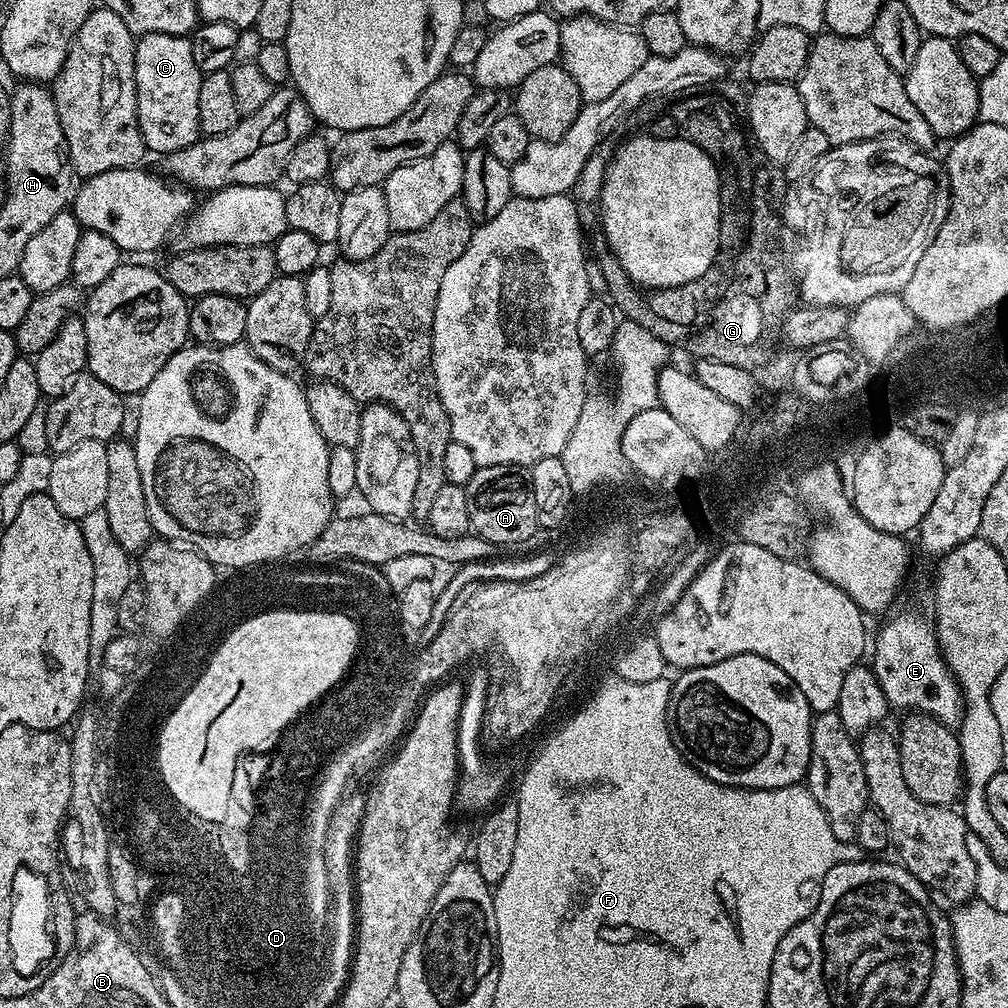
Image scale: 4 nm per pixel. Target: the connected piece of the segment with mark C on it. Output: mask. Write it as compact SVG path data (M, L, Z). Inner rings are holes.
M146 33L136 41L136 121L144 133L144 147L149 153L182 150L201 139L198 122L198 90L202 73L194 62L192 41L187 35Z

